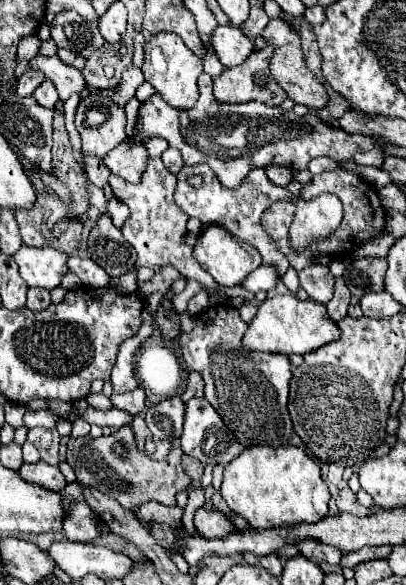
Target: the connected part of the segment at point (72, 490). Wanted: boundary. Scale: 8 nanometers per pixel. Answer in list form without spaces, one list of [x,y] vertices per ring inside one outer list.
[[[76,482],[68,484],[62,490],[62,496],[66,498],[66,510],[68,510],[62,526],[64,536],[74,542],[92,542],[94,538],[98,538],[102,530],[98,528],[96,514],[84,500],[80,486]]]

